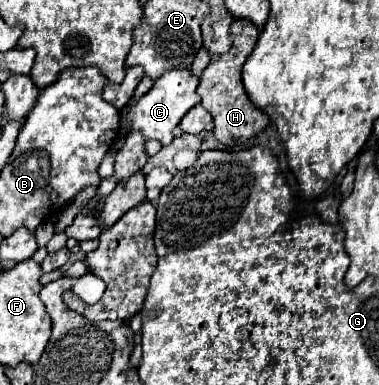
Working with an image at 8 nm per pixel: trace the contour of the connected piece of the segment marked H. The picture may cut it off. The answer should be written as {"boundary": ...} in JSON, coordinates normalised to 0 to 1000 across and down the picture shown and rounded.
{"boundary":[[[617,52],[612,62],[612,125],[607,135],[586,145],[565,145],[549,177],[528,197],[528,223],[522,244],[533,249],[533,275],[559,291],[565,301],[565,353],[586,374],[612,374],[612,369],[649,369],[665,353],[681,353],[702,327],[707,327],[707,301],[686,281],[675,281],[639,218],[639,166],[670,130],[670,114],[681,104],[686,73],[665,62],[660,52]]]}

